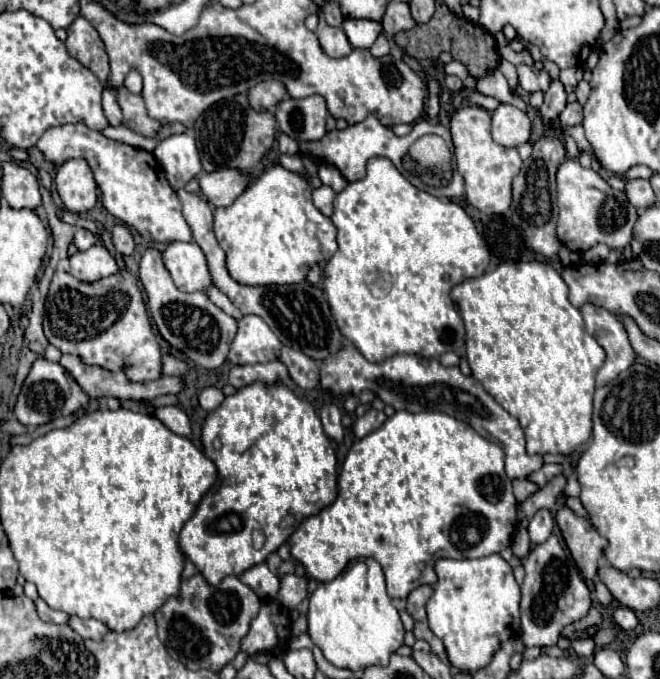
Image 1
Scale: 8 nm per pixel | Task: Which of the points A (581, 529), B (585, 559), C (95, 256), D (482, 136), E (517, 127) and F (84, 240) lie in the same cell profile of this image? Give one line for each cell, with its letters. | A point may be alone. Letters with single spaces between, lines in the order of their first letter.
A B
C
D
E
F

